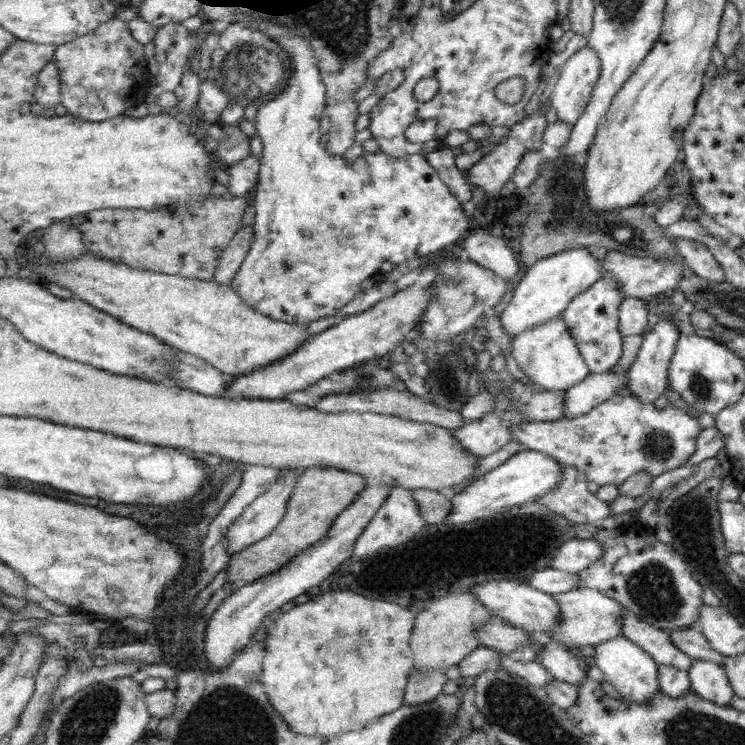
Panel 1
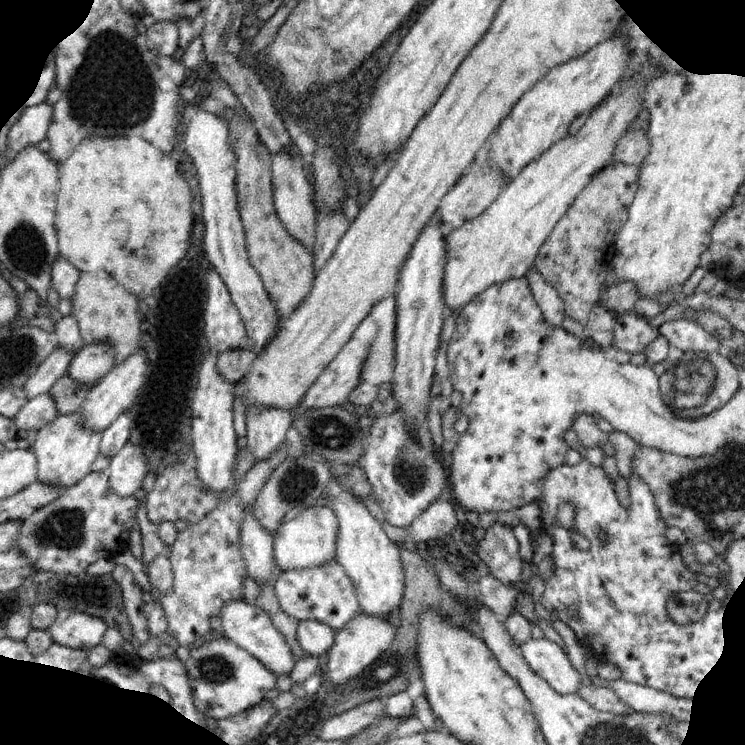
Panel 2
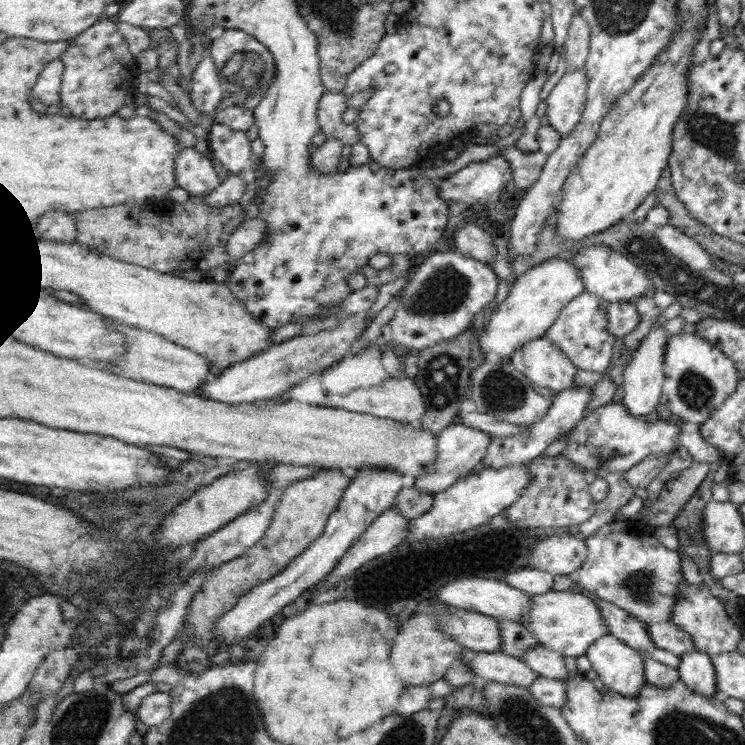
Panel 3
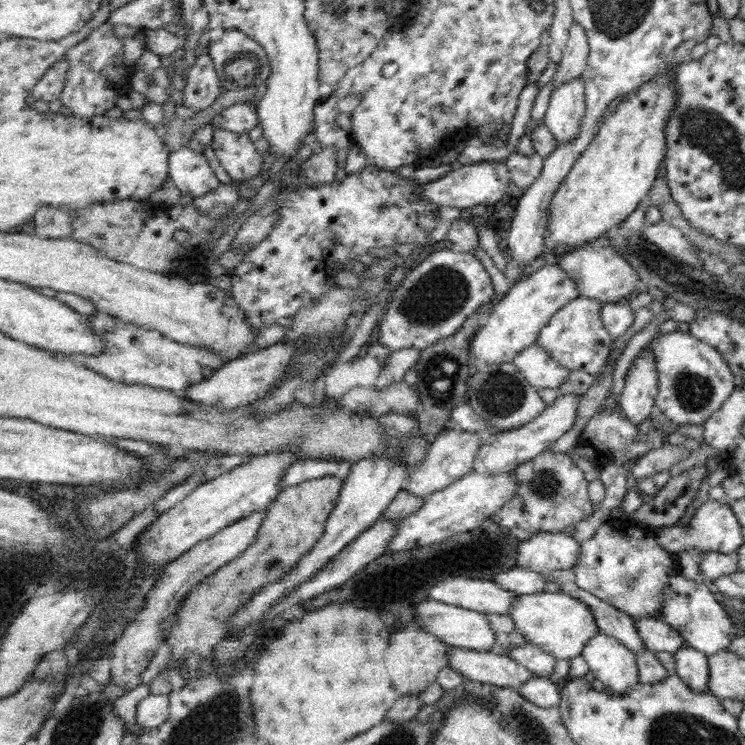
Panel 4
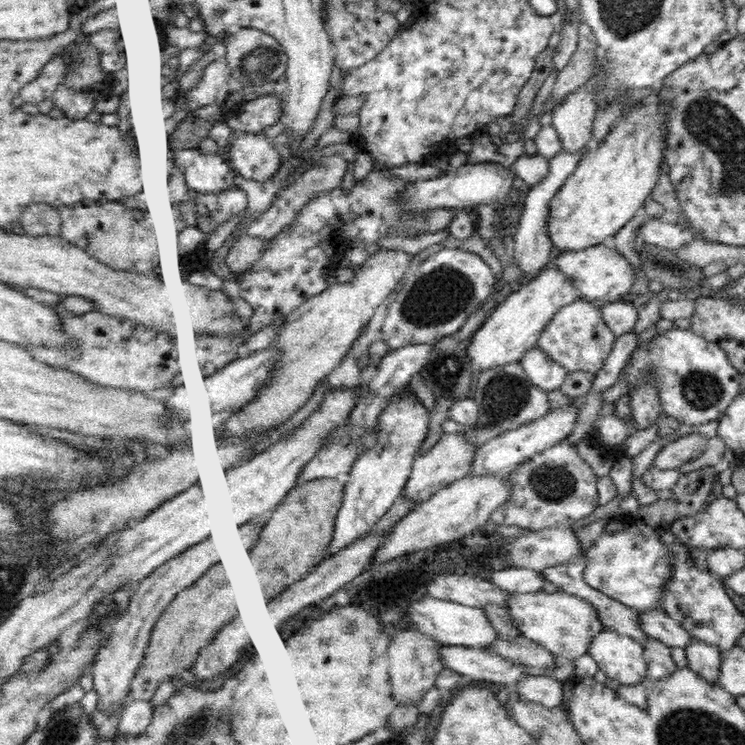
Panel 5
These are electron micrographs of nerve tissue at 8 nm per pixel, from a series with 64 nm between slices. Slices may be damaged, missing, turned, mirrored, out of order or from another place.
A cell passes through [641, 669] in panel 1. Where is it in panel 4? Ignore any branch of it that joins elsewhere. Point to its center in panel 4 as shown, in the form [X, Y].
[606, 658]

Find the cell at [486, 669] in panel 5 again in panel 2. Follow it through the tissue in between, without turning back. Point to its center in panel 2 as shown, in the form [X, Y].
[47, 373]

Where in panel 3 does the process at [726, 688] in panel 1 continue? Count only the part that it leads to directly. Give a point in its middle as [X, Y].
[695, 670]

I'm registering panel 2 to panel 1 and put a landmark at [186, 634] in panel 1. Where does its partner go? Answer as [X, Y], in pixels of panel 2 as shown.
[220, 91]

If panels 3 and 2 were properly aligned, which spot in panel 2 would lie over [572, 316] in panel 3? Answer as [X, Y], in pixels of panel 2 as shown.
[338, 582]

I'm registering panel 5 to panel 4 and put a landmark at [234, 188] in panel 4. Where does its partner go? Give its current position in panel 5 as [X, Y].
[246, 185]

